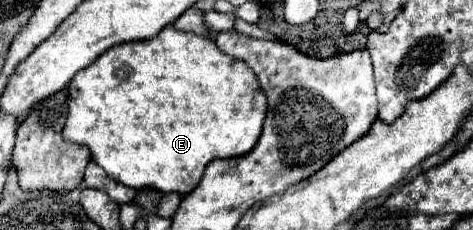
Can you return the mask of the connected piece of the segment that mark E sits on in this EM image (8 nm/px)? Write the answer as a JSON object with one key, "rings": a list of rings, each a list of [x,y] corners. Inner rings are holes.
{"rings":[[[166,26],[162,28],[162,32],[150,40],[136,40],[136,42],[122,42],[116,44],[112,48],[108,48],[94,64],[90,64],[88,68],[84,68],[82,72],[78,72],[72,82],[68,84],[68,116],[66,116],[66,124],[62,128],[62,138],[78,144],[78,146],[86,146],[90,150],[92,162],[98,164],[100,168],[104,168],[104,172],[118,184],[124,184],[128,188],[154,188],[154,190],[162,190],[162,192],[178,192],[178,194],[188,194],[202,178],[202,172],[206,168],[206,164],[214,158],[234,158],[234,156],[242,156],[246,152],[250,152],[262,132],[262,120],[266,114],[266,94],[262,92],[254,72],[250,72],[250,68],[246,64],[242,64],[242,60],[234,60],[232,56],[226,56],[212,40],[204,40],[200,36],[196,36],[194,32],[182,32],[176,30],[174,26]]]}

